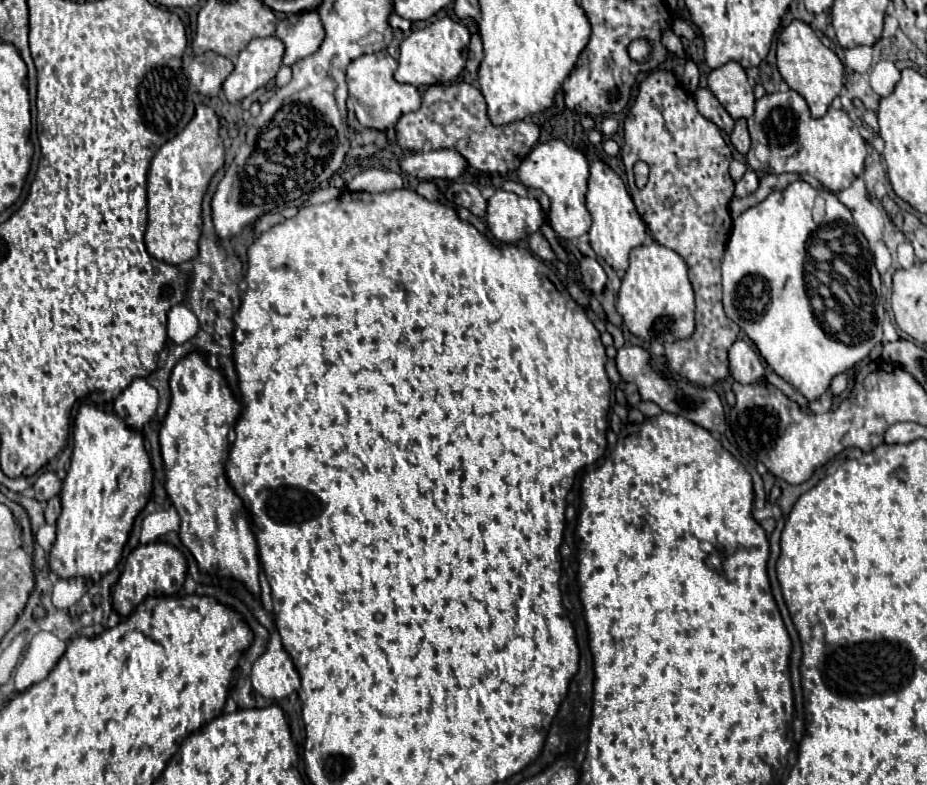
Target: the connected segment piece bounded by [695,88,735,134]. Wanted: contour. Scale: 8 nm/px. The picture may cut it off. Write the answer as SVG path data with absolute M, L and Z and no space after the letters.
M697 88L695 92L695 102L697 102L697 110L711 122L715 122L725 134L731 134L735 120L727 114L727 110L719 104L719 100L713 96L713 92L709 88Z

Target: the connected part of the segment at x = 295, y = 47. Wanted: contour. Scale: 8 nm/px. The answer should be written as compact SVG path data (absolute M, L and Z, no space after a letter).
M317 12L291 14L287 20L279 22L277 38L285 44L283 64L293 66L297 60L311 56L323 42L325 30Z

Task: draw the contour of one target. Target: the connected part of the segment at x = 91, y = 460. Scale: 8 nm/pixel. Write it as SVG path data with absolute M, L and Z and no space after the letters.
M83 404L75 418L73 440L71 468L61 494L63 512L57 520L57 538L49 550L49 570L61 580L83 578L93 584L119 564L133 520L147 504L153 470L143 448L143 436L127 428L113 412Z

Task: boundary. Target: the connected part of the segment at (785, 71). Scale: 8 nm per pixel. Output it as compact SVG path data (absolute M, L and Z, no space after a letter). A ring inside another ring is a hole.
M793 20L781 30L777 38L777 68L789 88L799 92L807 100L813 118L821 118L843 88L843 62L837 58L835 52L823 46L813 28L801 20Z

